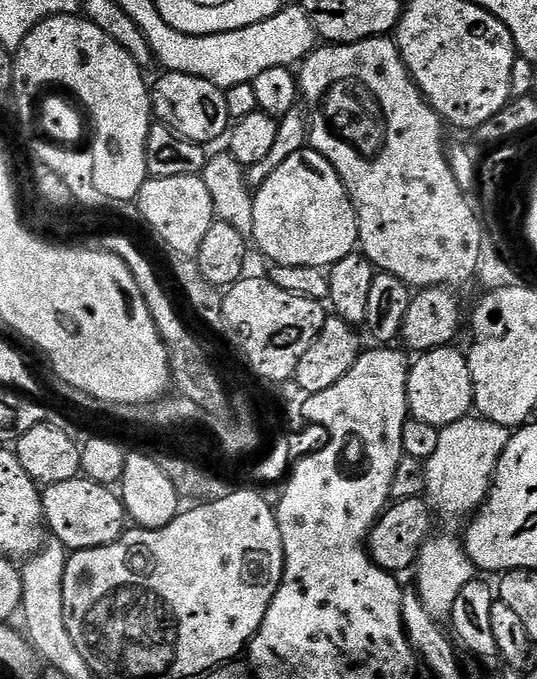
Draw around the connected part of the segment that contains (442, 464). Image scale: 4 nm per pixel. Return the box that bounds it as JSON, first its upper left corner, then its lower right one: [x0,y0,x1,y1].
[422,414,509,517]

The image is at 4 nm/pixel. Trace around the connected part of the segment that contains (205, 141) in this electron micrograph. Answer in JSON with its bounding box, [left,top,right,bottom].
[151,72,230,146]

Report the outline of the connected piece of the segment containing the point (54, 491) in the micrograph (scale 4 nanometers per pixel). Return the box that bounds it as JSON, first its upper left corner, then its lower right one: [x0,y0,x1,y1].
[40,478,126,552]

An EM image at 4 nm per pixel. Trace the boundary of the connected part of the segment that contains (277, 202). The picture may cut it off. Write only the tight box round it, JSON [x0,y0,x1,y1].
[251,146,360,270]

